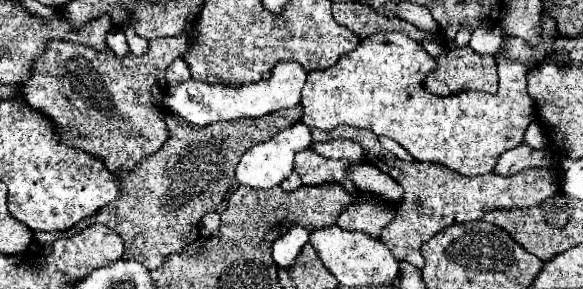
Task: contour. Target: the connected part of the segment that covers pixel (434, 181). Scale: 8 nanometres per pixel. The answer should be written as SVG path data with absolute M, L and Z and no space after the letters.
M350 128L350 134L334 134L336 138L350 138L358 142L364 151L364 163L380 168L382 172L394 176L394 180L404 188L404 200L396 208L396 217L382 231L381 240L386 248L398 258L414 264L416 268L424 266L420 246L438 234L442 228L480 220L486 210L492 208L532 208L560 190L560 178L552 168L530 168L512 176L486 174L486 176L460 176L446 166L432 162L404 162L386 152L378 138L368 130Z

